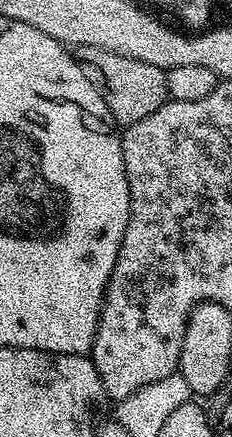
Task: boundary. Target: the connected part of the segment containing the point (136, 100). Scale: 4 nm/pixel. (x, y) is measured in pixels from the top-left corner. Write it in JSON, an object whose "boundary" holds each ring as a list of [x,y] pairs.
{"boundary":[[[77,46],[72,56],[84,71],[87,79],[94,84],[108,111],[119,126],[125,127],[152,115],[161,105],[166,104],[166,70],[152,63],[140,63],[140,59],[128,59],[100,47]]]}

